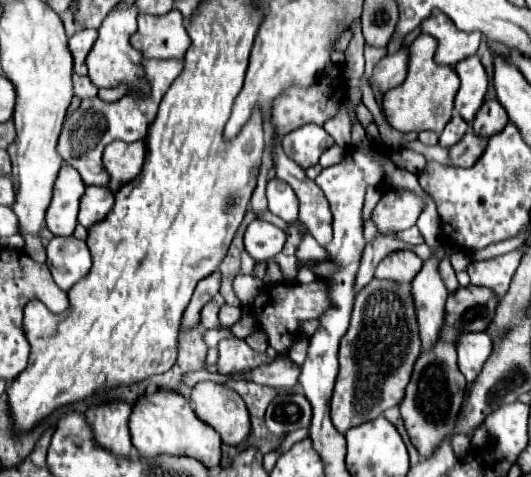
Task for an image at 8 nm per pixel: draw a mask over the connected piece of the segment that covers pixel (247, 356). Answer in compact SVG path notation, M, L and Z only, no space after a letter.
M228 337L218 343L218 373L220 375L230 375L240 369L254 369L262 363L270 363L280 358L287 358L287 356L277 355L274 358L268 358L266 355L258 355L246 345L244 339L238 339L238 337Z

